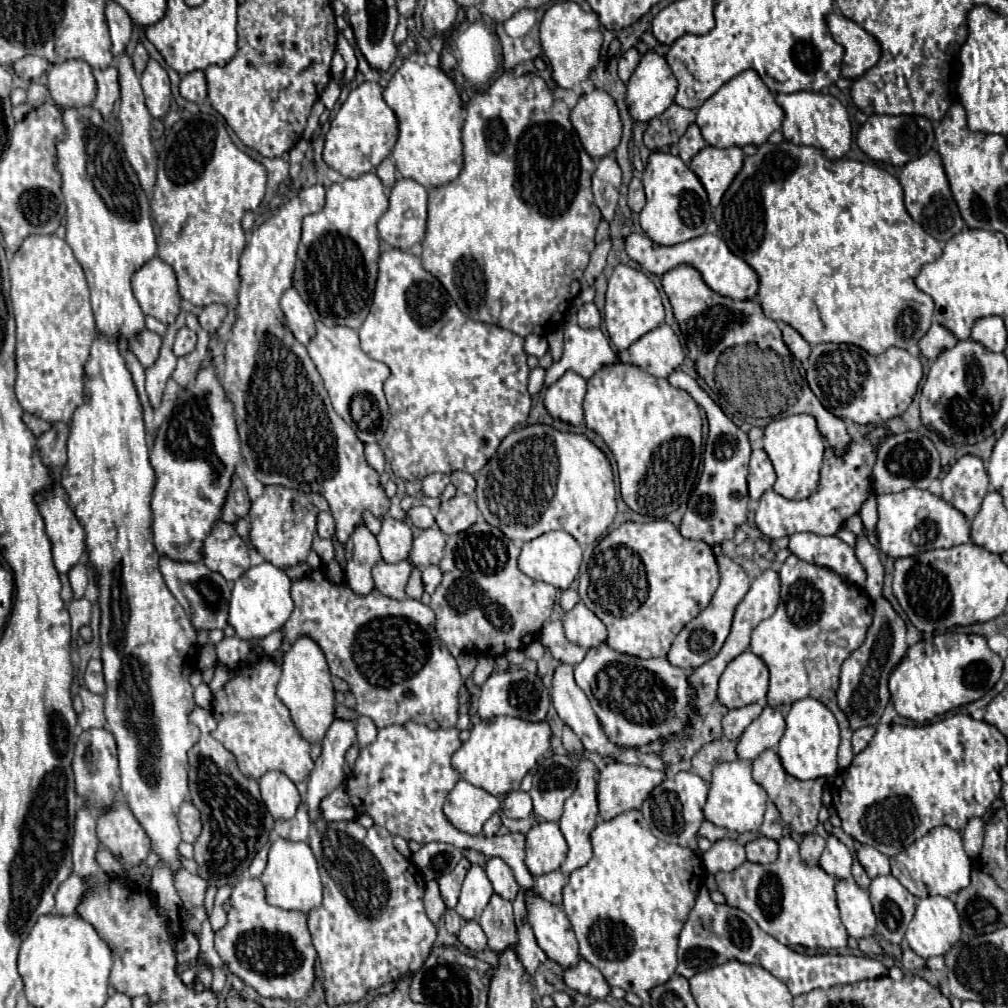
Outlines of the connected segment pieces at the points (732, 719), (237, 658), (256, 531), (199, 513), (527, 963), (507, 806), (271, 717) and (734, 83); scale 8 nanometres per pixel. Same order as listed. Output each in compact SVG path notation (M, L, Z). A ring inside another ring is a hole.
M755 702L755 704L747 704L747 706L743 706L743 708L733 708L733 710L729 710L729 712L723 716L723 720L721 720L725 738L729 738L729 740L739 740L741 734L743 734L743 730L761 714L761 710L763 710L763 708L761 708L757 702Z
M237 636L223 638L217 644L217 660L219 660L219 664L223 664L227 668L237 668L239 664L243 664L247 660L249 652L251 652L251 644Z
M265 486L263 496L251 504L249 518L251 518L249 540L253 548L267 562L275 564L281 570L287 566L305 562L307 552L311 550L313 536L317 532L317 526L315 526L317 508L303 492L293 488L283 488L283 486Z
M209 364L201 368L195 380L181 390L179 398L175 400L171 416L161 422L155 444L151 448L151 466L157 474L157 484L155 484L153 502L151 502L153 544L159 556L179 560L179 562L203 560L203 540L211 534L213 524L221 518L221 508L225 504L231 478L239 462L241 462L241 448L239 448L239 436L235 426L235 410L231 400L225 394L221 380L217 378L215 366Z
M523 892L517 894L515 902L513 902L513 912L515 912L515 924L517 924L517 934L519 934L519 942L517 942L517 956L525 968L525 972L529 974L529 982L535 984L533 974L537 970L537 966L547 960L545 952L537 946L537 940L527 924L527 910L525 910L525 902L523 902Z
M509 792L509 796L503 800L501 812L507 818L529 818L533 812L531 796L527 792Z
M261 656L257 662L243 664L235 672L235 678L231 678L223 690L215 694L213 716L219 726L213 736L235 754L239 770L245 776L259 780L265 772L279 770L297 784L313 770L313 760L309 756L311 744L297 732L287 706L275 696L279 678L281 664L269 656Z
M745 70L725 82L699 110L697 120L703 138L707 144L715 148L729 148L729 146L747 146L747 144L763 144L767 138L781 128L783 124L783 110L775 102L775 96L763 84L755 70Z

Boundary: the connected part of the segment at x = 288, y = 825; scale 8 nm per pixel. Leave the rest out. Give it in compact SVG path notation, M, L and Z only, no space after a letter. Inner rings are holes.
M301 804L297 814L291 820L277 820L275 822L275 832L291 842L305 842L309 836L309 816L307 816L307 808Z

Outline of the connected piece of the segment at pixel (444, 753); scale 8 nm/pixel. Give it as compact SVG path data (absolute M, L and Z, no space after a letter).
M407 722L403 726L381 728L377 740L359 752L353 776L347 778L347 794L357 814L369 814L377 826L387 828L393 836L415 840L419 844L445 842L459 850L471 848L485 856L503 858L523 890L533 888L533 876L525 868L525 834L505 836L471 836L457 830L443 814L443 802L461 774L451 766L451 756L461 748L457 728L429 730L425 724Z

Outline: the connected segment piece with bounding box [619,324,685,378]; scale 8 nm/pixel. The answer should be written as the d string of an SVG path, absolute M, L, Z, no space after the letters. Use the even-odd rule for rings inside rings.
M661 324L641 336L629 350L619 352L621 362L639 366L657 378L667 378L683 362L683 358L685 354L681 342L667 324Z

